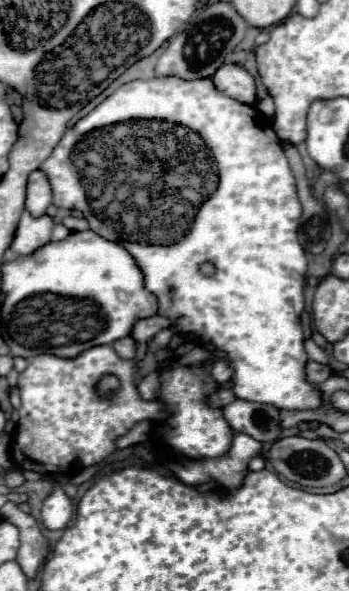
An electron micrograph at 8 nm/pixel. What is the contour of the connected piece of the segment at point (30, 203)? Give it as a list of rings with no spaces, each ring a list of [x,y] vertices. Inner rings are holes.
[[[33,171],[27,183],[27,199],[25,209],[33,213],[33,217],[45,215],[45,209],[51,205],[51,185],[41,171]]]

